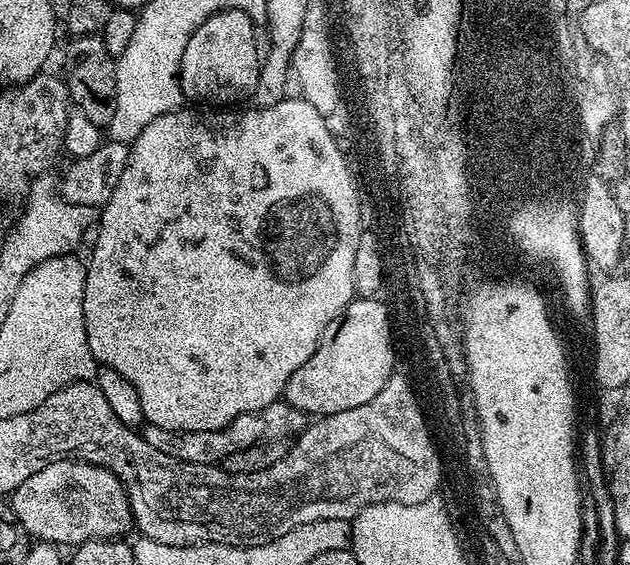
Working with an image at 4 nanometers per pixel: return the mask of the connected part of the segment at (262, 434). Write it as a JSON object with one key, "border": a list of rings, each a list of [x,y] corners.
{"border":[[[285,399],[264,406],[264,410],[256,410],[248,414],[240,414],[240,418],[232,418],[228,426],[220,430],[192,430],[177,432],[164,430],[155,424],[146,424],[141,429],[143,438],[152,446],[152,450],[160,450],[160,454],[168,454],[168,458],[180,458],[180,462],[196,462],[197,464],[221,465],[228,454],[236,454],[240,450],[248,450],[248,446],[266,444],[269,440],[285,440],[297,438],[306,431],[308,417],[305,412],[296,410],[296,406],[287,404]]]}

